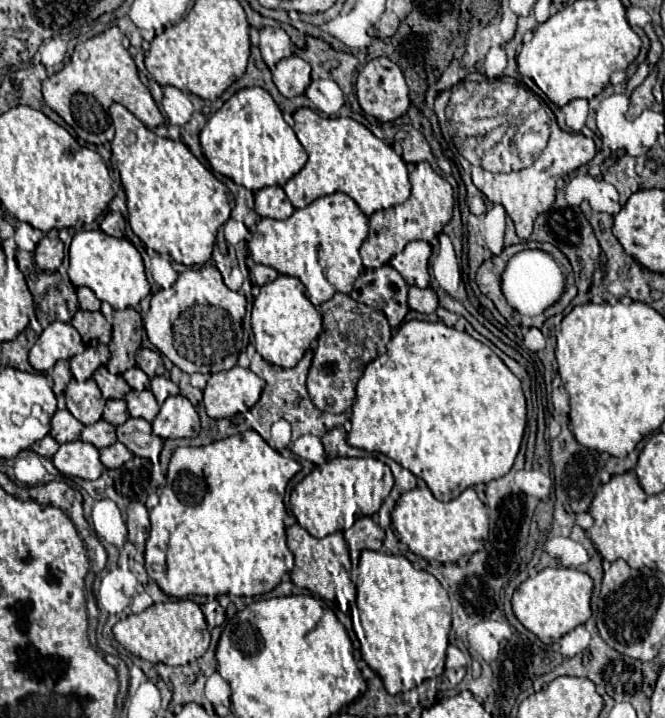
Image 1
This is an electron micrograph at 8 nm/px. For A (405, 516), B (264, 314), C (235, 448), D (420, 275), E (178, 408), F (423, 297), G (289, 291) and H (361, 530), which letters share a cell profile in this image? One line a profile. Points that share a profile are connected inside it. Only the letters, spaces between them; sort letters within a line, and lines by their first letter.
A
B G
C
D
E
F
H

